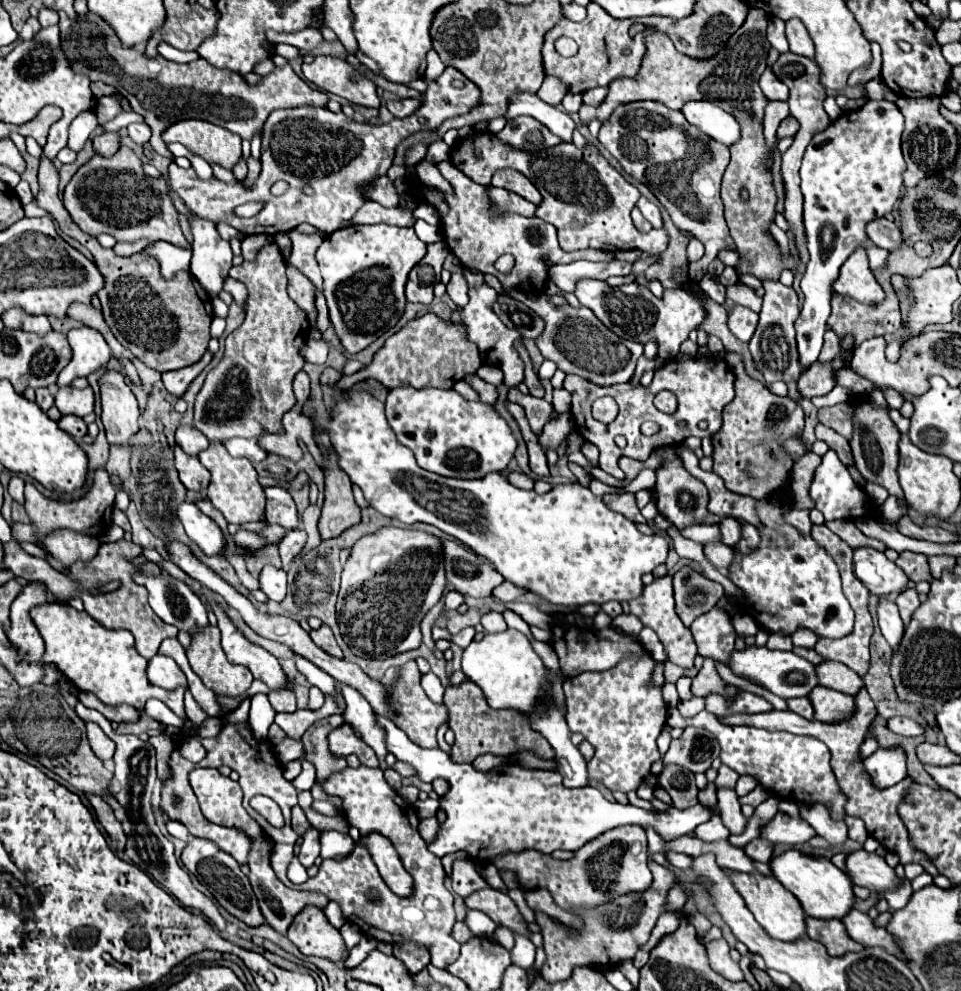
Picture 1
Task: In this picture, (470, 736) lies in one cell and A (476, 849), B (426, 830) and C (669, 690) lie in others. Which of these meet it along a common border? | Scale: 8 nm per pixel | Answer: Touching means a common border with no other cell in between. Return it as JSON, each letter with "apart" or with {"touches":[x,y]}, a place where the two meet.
{"A":{"touches":[458,762]},"B":"apart","C":"apart"}

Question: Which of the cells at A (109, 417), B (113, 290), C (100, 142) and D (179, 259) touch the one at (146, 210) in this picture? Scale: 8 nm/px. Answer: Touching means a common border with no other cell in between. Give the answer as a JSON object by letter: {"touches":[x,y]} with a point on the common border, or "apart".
{"A":"apart","B":{"touches":[75,221]},"C":{"touches":[110,155]},"D":{"touches":[173,244]}}

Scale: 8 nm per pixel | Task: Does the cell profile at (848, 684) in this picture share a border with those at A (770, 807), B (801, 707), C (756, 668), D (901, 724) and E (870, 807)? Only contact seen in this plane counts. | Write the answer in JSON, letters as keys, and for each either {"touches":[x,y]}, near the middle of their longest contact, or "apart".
{"A":"apart","B":"apart","C":{"touches":[815,675]},"D":"apart","E":{"touches":[858,690]}}

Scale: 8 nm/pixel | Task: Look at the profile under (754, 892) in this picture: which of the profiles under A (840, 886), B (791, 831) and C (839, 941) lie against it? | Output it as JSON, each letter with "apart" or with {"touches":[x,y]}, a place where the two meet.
{"A":{"touches":[791,893]},"B":"apart","C":{"touches":[806,925]}}

